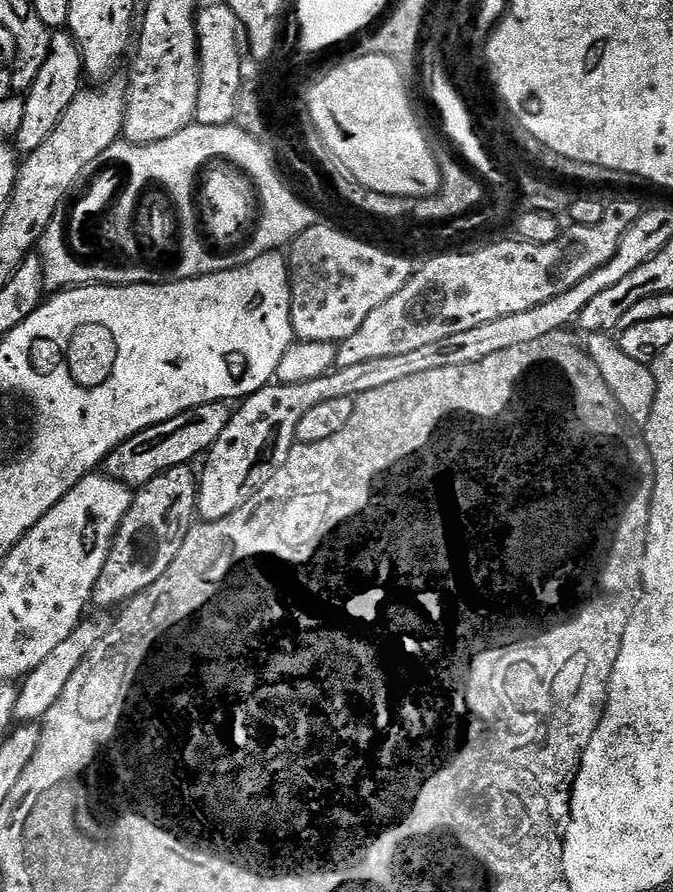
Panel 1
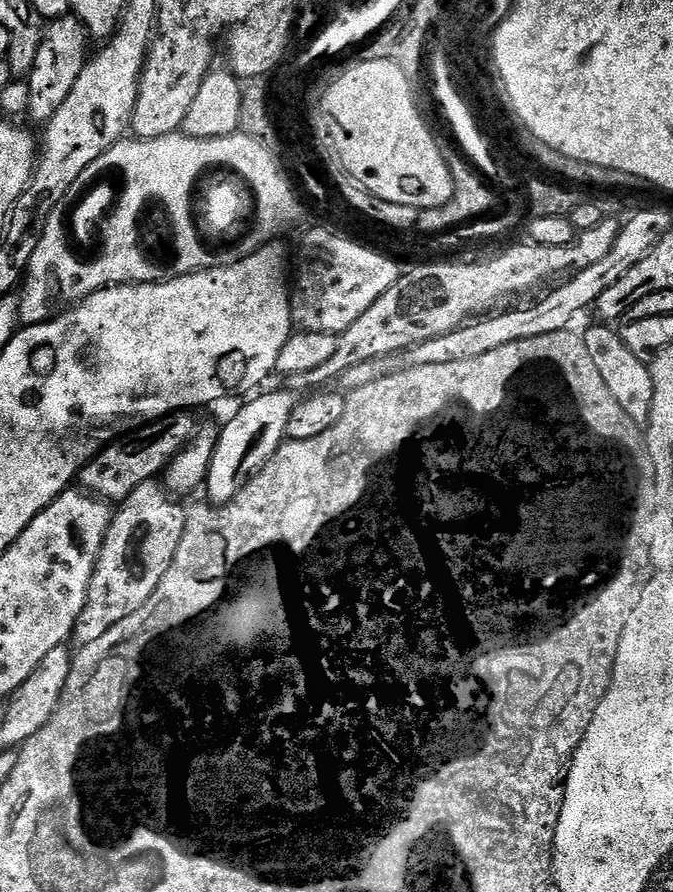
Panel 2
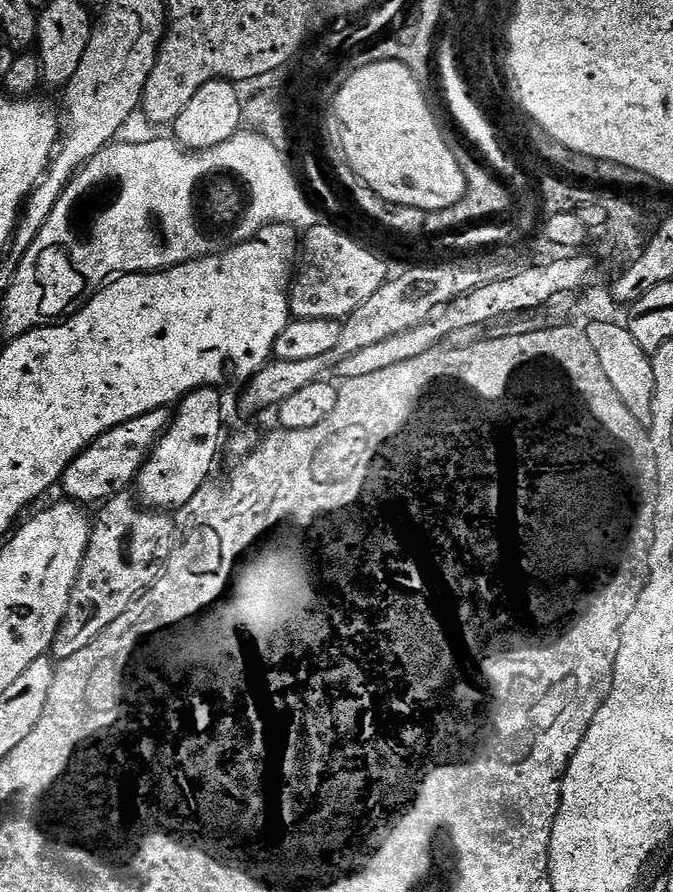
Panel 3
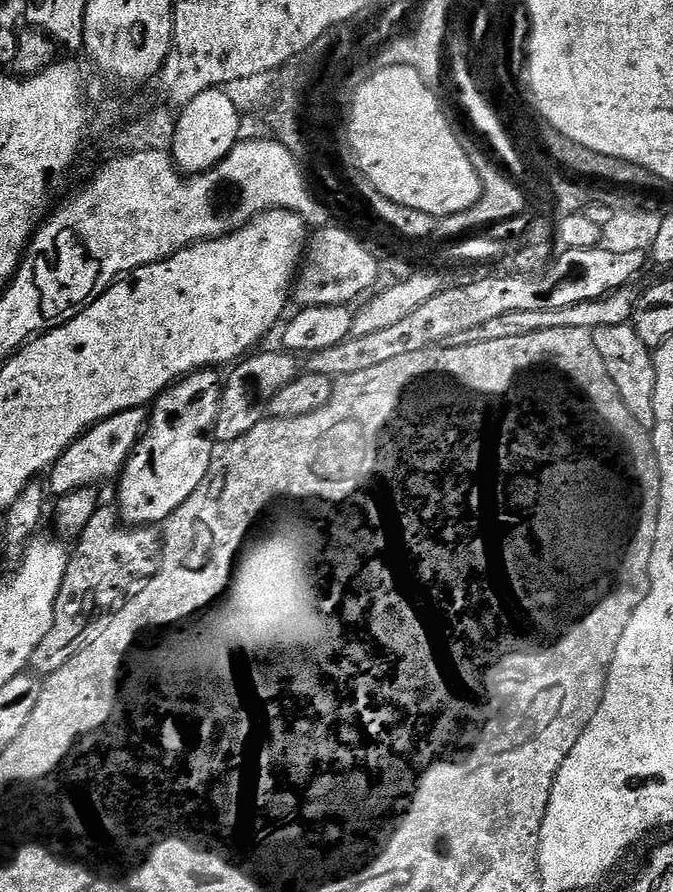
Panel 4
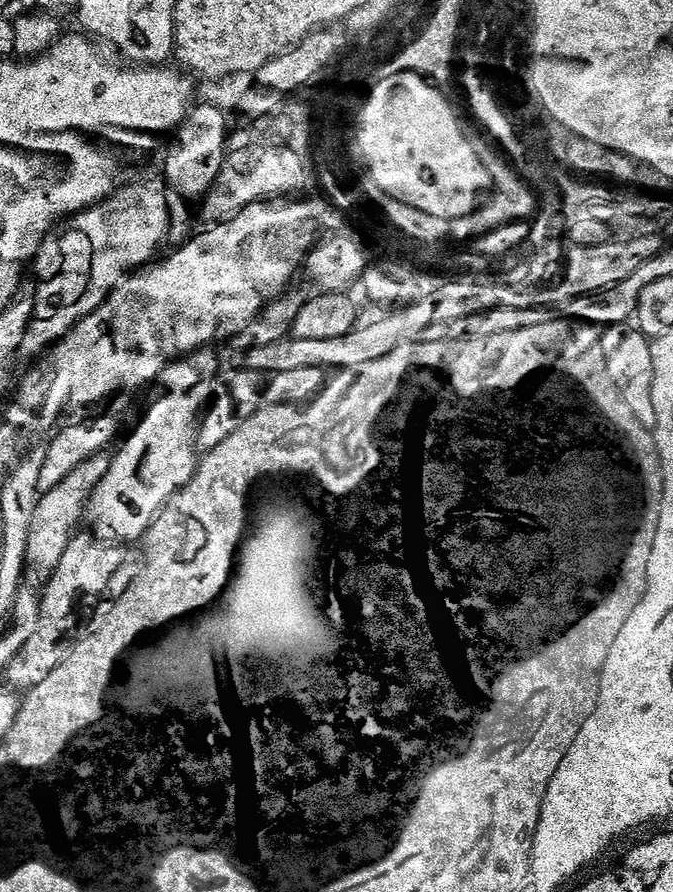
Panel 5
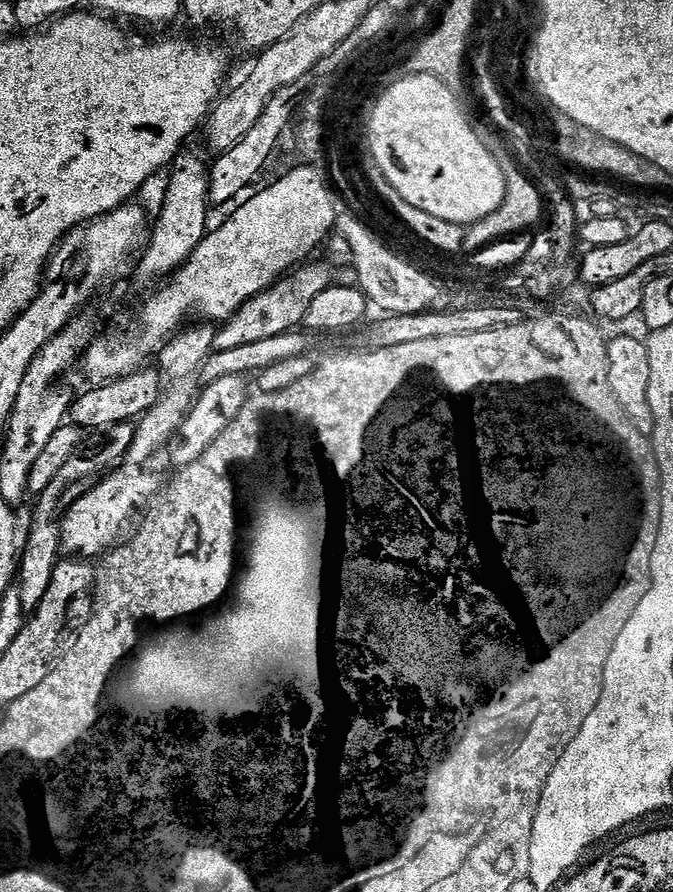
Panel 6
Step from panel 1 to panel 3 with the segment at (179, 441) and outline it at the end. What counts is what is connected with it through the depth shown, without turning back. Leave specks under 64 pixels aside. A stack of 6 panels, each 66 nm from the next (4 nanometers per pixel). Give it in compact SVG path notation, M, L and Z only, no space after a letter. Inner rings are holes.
M159 408L153 412L142 414L138 418L130 418L130 422L122 422L122 426L114 426L106 430L93 444L88 444L86 450L66 466L64 477L60 479L59 487L72 500L80 504L99 505L101 502L116 496L120 492L129 491L133 487L136 475L148 458L152 447L160 441L170 423L168 408Z

